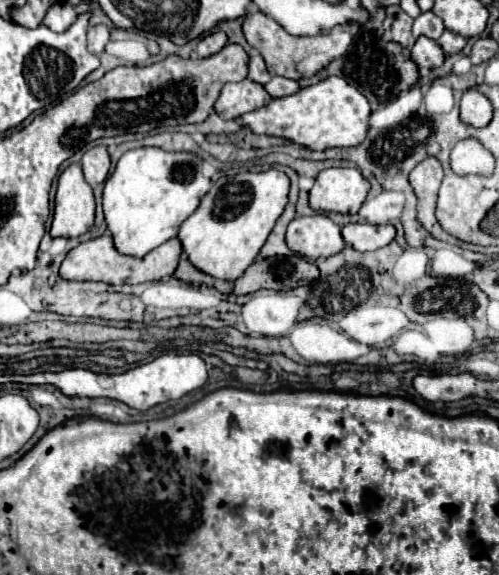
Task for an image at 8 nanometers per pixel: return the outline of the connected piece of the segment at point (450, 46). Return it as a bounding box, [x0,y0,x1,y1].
[438,31,466,55]

